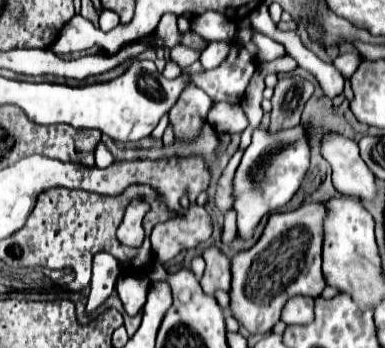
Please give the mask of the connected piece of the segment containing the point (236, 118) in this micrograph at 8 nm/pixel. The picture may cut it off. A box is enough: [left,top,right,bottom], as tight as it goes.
[208,104,248,132]

